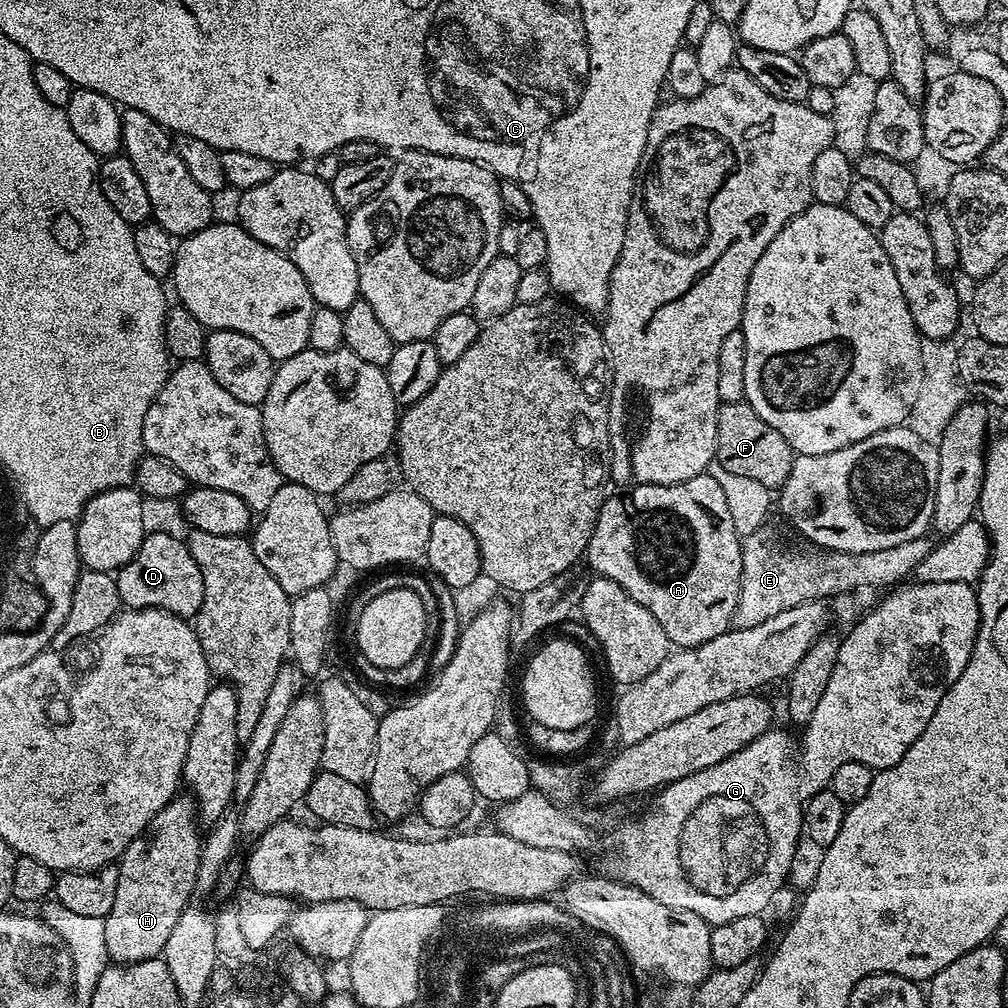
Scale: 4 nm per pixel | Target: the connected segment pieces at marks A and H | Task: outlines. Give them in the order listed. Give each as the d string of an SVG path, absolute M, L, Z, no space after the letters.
M711 474L695 476L682 481L681 484L636 484L629 492L624 492L621 496L609 495L596 519L596 525L588 543L586 564L587 560L596 576L604 576L608 580L618 582L618 586L622 586L622 590L626 590L626 594L630 594L630 598L634 598L634 602L646 606L646 610L650 610L650 614L654 614L654 618L658 618L658 626L662 626L662 630L666 630L669 645L675 646L677 649L696 648L702 642L710 642L710 638L718 638L718 634L729 631L740 589L742 538L734 530L734 521L730 519L730 509L726 506L726 494L722 494L722 486L718 486L718 482Z
M185 794L177 795L175 800L167 804L155 818L148 823L147 828L138 838L134 838L134 842L130 842L130 846L126 846L126 850L120 855L118 861L118 894L114 894L114 906L110 906L110 914L104 917L104 925L106 926L106 950L108 951L109 961L113 965L137 964L143 960L157 959L163 953L166 946L166 938L170 938L170 933L174 931L174 926L178 922L178 918L182 918L182 910L186 910L186 906L193 899L196 892L196 879L198 878L198 870L200 869L200 845L202 843L201 833L196 833L198 829L198 813L193 797Z

